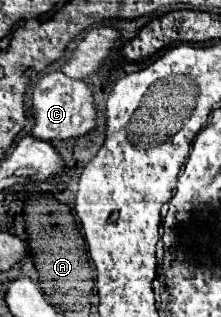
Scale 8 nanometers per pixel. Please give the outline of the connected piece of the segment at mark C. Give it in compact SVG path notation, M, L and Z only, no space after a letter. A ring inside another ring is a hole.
M60 71L42 75L34 89L32 101L36 115L36 127L32 129L32 137L36 139L72 139L82 137L96 127L96 103L92 97L92 89L84 81L70 79Z

